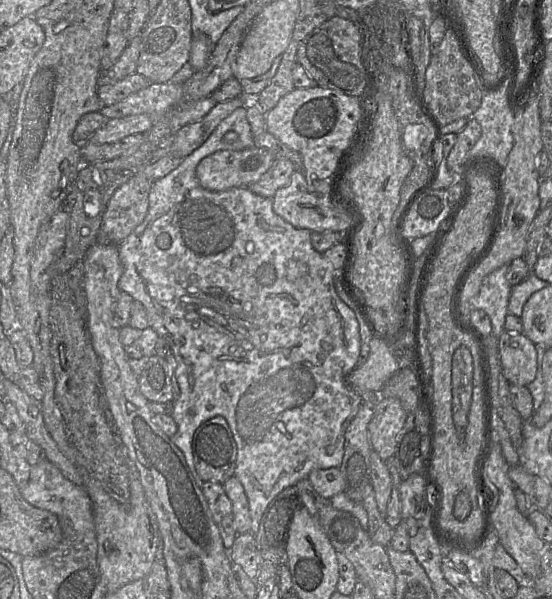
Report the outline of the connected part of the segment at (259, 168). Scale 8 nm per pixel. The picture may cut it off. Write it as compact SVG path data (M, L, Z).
M257 146L244 150L220 150L204 157L196 167L200 185L211 191L248 187L274 163L273 152Z

